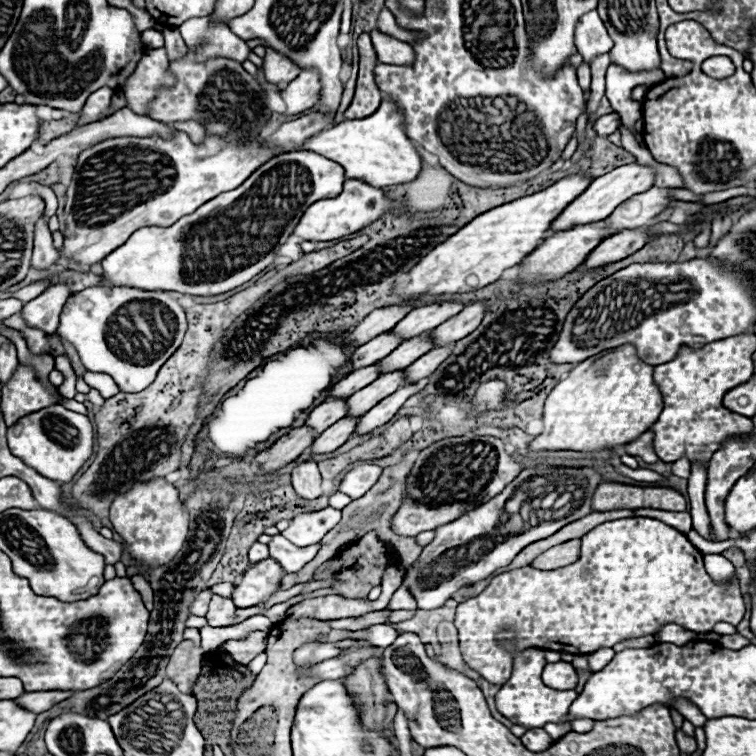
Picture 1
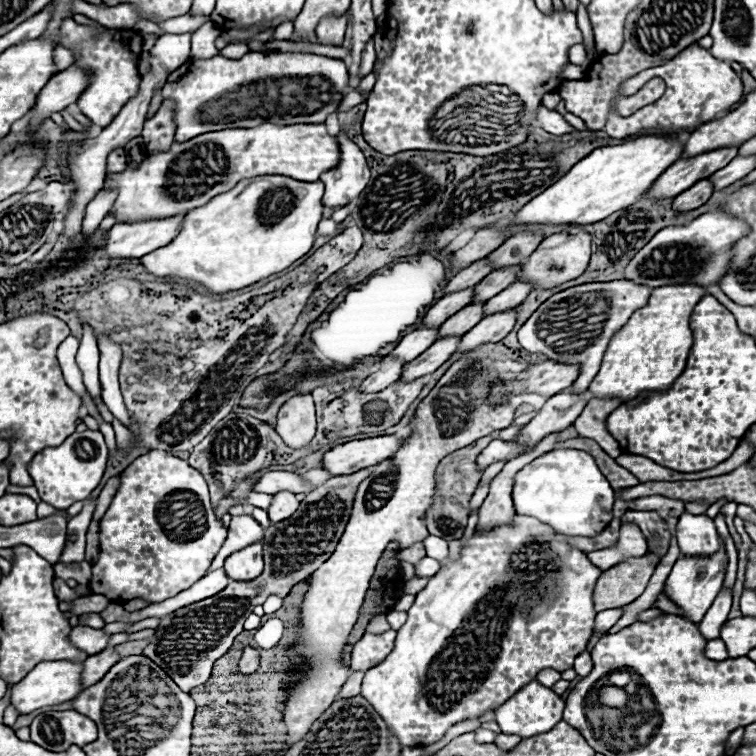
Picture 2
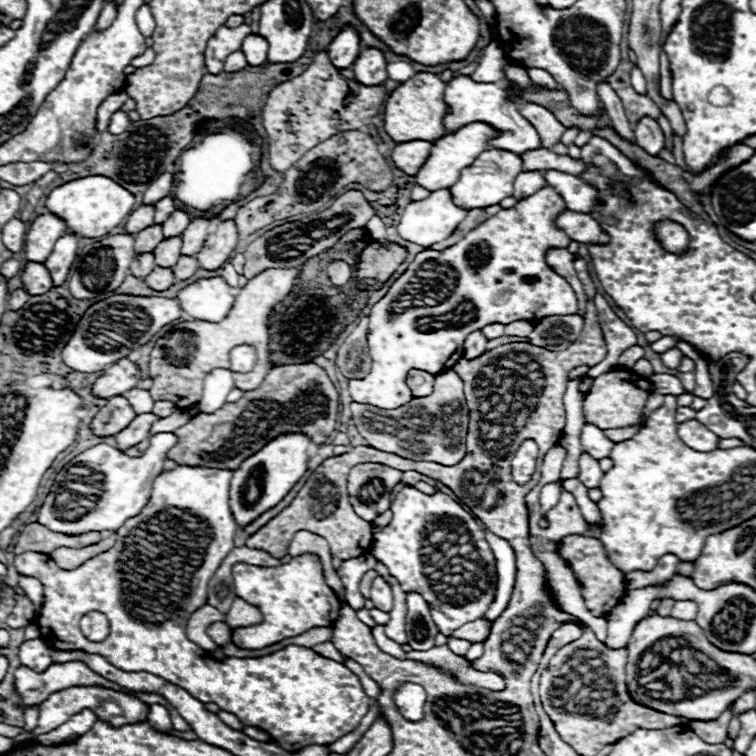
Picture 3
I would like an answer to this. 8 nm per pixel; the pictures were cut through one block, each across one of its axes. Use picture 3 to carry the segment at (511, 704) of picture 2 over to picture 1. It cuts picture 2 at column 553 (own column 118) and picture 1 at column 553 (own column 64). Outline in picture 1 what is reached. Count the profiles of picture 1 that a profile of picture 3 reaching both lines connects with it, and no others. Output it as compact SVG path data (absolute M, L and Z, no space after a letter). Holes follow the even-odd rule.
M526 648L522 652L511 652L514 657L514 672L510 680L498 690L496 694L496 708L502 716L506 716L512 724L524 726L524 728L542 728L548 722L562 722L566 718L566 712L570 704L576 700L574 690L552 690L548 688L540 674L546 665L544 650L540 648Z

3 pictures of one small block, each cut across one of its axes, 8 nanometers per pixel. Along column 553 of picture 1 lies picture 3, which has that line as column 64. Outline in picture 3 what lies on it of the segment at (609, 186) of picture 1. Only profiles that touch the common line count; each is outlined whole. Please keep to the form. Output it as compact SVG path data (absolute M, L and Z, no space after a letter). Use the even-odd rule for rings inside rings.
M40 214L24 240L24 256L28 262L38 262L44 264L46 258L52 254L52 248L56 244L58 238L64 236L64 232L68 232L68 226L58 218L58 216L50 216L48 214Z

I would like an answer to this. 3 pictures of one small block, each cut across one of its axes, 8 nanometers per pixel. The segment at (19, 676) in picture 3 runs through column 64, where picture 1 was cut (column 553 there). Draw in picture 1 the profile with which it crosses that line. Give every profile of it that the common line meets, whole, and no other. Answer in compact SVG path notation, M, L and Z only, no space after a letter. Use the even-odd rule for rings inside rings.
M560 660L544 666L542 680L546 686L554 690L572 690L578 682L578 676L576 676L576 668L570 662Z

